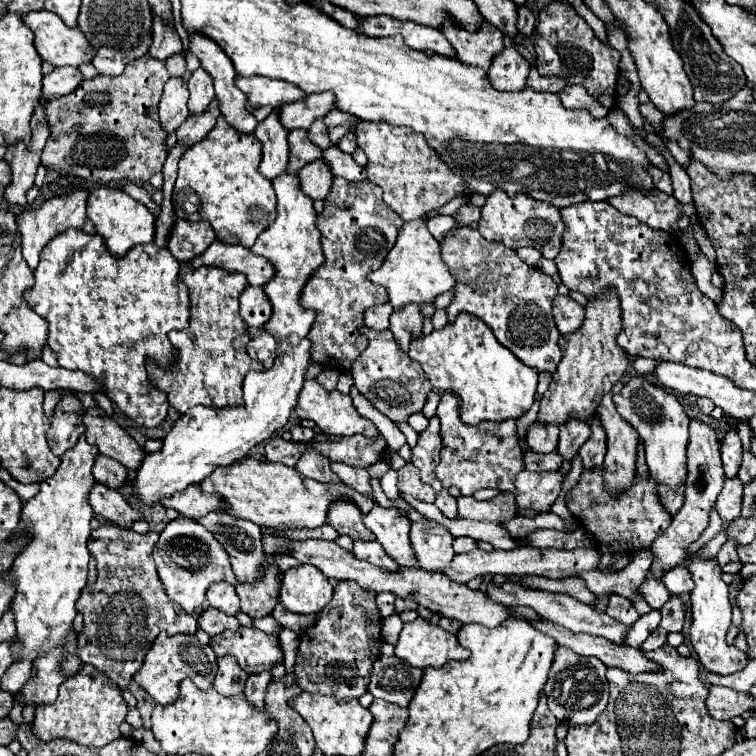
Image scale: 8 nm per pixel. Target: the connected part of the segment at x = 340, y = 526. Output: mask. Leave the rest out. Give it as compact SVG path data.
M335 502L329 508L329 524L353 540L373 540L373 532L365 528L363 514L353 502Z

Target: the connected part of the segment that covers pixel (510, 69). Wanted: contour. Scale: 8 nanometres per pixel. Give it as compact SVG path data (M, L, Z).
M505 48L493 58L487 76L497 90L525 90L529 62L513 48Z

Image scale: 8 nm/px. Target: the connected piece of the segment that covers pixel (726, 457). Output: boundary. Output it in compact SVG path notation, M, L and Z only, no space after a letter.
M729 430L721 442L721 460L723 460L727 478L737 476L737 470L741 466L741 454L743 454L743 450L741 450L739 434L735 430Z

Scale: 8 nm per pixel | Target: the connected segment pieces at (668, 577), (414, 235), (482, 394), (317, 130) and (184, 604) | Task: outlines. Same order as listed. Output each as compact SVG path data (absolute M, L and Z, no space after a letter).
M673 568L671 572L667 572L663 576L663 582L673 596L689 594L691 588L695 588L695 584L691 580L691 572L687 572L687 568Z
M411 220L399 228L395 246L387 254L383 266L379 270L371 272L369 280L375 284L381 284L389 292L389 300L391 300L393 308L401 308L409 302L417 302L417 304L433 302L435 296L439 296L455 286L455 278L451 276L447 264L441 260L439 242L427 230L425 220Z
M461 312L453 324L447 324L441 330L433 330L431 334L415 336L407 354L409 358L417 360L423 366L435 390L441 390L441 392L449 390L461 398L461 420L465 424L479 424L481 420L501 422L507 418L519 418L531 408L535 400L539 372L535 372L535 368L525 366L517 356L511 354L511 350L501 346L495 334L491 332L491 328L477 316Z
M315 120L315 122L311 124L311 128L309 128L309 138L311 138L321 150L325 150L327 146L329 146L329 148L333 146L333 142L329 140L329 130L327 130L327 126L323 124L323 120Z
M177 518L165 526L165 530L159 534L159 542L153 548L153 560L167 596L187 614L193 614L193 610L201 606L205 592L213 582L225 580L237 584L225 548L215 540L211 530L191 518Z

